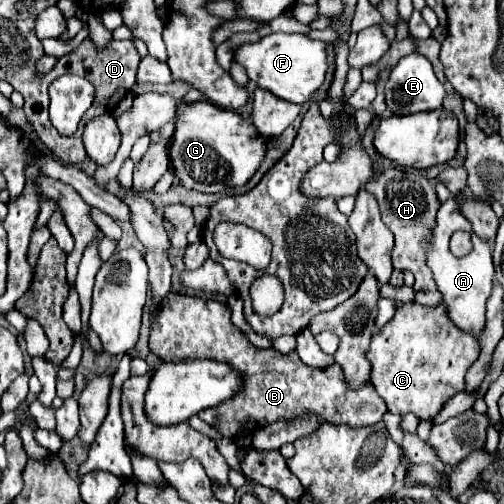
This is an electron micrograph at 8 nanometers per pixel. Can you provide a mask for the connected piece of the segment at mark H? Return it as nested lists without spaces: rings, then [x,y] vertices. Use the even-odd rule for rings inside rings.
[[[390,167],[378,175],[364,187],[368,193],[372,193],[378,201],[382,221],[384,225],[394,233],[394,248],[392,250],[392,266],[401,271],[412,271],[416,277],[414,283],[414,299],[412,303],[424,305],[424,307],[436,307],[440,303],[440,295],[436,289],[436,283],[432,279],[432,271],[426,263],[426,249],[430,247],[430,237],[436,225],[436,213],[440,209],[438,197],[434,187],[424,175],[418,175],[414,171],[406,171],[402,167]]]

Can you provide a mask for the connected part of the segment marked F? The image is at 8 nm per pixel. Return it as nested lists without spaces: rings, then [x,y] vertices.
[[[272,33],[262,37],[256,43],[242,43],[232,49],[234,61],[240,63],[248,79],[280,99],[288,103],[304,103],[310,95],[322,85],[326,73],[326,51],[322,41],[308,39],[304,35],[288,35],[288,33]]]

